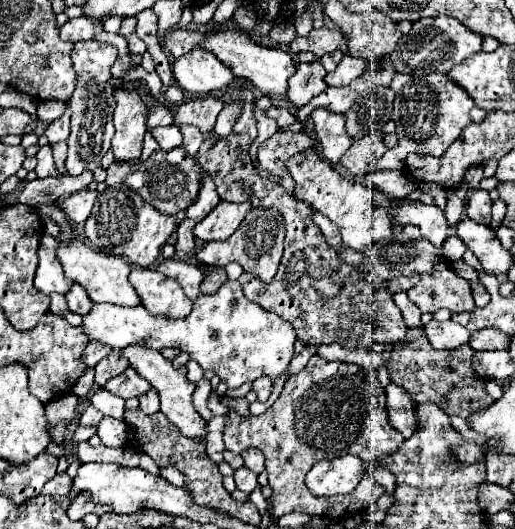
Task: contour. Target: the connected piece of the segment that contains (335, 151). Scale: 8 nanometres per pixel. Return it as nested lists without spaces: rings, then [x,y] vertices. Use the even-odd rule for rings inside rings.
[[[314,109],[310,117],[314,121],[314,129],[322,147],[322,155],[330,163],[338,163],[340,157],[352,145],[352,139],[346,135],[346,129],[344,129],[344,115],[332,113],[328,109]]]

